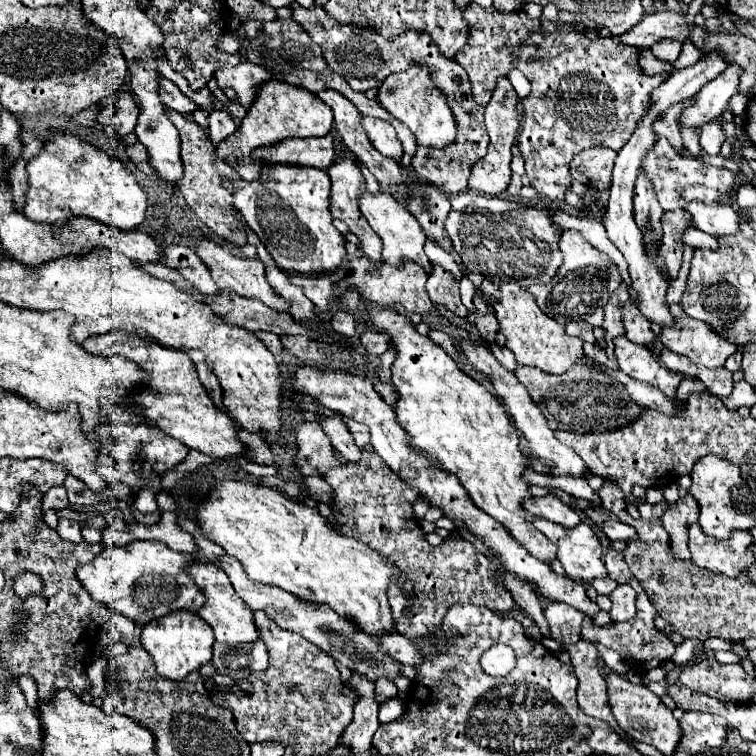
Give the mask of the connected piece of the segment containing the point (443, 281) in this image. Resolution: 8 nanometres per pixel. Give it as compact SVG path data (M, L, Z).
M439 264L433 266L433 274L427 280L427 292L433 304L441 304L461 318L469 314L469 310L461 304L461 298L459 298L459 282L449 270L445 270Z

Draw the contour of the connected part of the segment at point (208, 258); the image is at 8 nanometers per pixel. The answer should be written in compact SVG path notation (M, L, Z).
M199 236L197 238L197 256L199 260L209 268L215 284L221 290L231 290L243 298L253 298L253 300L261 300L267 308L273 308L277 312L287 312L291 308L291 300L279 296L269 282L265 280L265 266L261 260L249 260L249 258L239 258L235 256L229 248L215 244L211 238L207 236Z

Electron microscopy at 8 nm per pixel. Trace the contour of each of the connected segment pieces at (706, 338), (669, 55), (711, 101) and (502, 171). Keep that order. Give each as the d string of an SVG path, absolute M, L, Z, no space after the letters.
M671 304L671 314L675 314L675 326L661 332L661 342L675 354L687 356L705 368L719 368L737 350L733 342L719 336L709 324L687 316L681 304Z
M661 40L657 42L655 46L651 46L651 52L659 58L659 60L665 60L665 62L675 62L679 52L681 52L681 42L671 42L671 40Z
M729 66L725 72L721 72L715 80L707 82L697 94L695 104L685 108L679 116L679 128L691 128L695 134L701 134L701 126L715 120L727 106L729 98L737 92L741 70L735 70L735 66Z
M507 76L499 78L497 86L495 86L495 92L493 92L493 98L491 98L489 106L485 108L485 128L487 128L487 134L491 138L489 150L479 162L473 164L471 176L469 176L469 188L479 192L479 194L497 196L503 190L507 190L507 186L509 186L509 180L511 180L511 158L513 158L511 146L515 144L517 132L519 132L519 126L521 126L517 100L519 100L517 92L513 90L509 78Z

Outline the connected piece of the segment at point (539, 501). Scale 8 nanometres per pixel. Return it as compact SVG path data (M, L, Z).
M547 494L543 498L529 498L525 500L523 508L527 508L533 516L541 516L545 520L551 518L553 524L559 524L563 528L575 528L581 522L581 516L577 514L577 510L573 510L555 494Z

